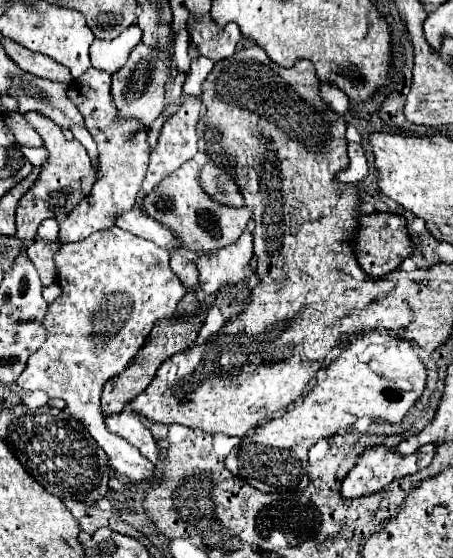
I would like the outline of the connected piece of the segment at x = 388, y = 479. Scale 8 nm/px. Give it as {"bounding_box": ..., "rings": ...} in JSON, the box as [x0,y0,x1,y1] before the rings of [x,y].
{"bounding_box":[340,445,436,499],"rings":[[[424,445],[422,449],[418,449],[418,453],[414,453],[414,455],[410,455],[410,457],[398,457],[394,451],[388,451],[386,447],[370,449],[370,451],[366,451],[366,453],[358,459],[356,467],[346,475],[346,479],[342,481],[340,493],[342,493],[344,499],[356,499],[356,497],[374,495],[374,493],[382,491],[386,485],[390,485],[392,481],[426,469],[426,467],[432,463],[434,453],[436,453],[436,447],[434,447],[434,445]]]}

